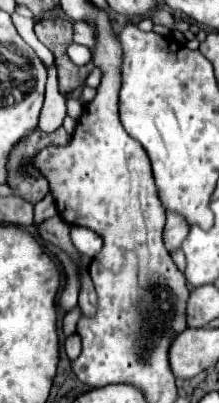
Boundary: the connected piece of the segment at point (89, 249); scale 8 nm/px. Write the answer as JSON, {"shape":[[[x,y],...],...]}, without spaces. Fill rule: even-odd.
{"shape":[[[71,227],[71,241],[75,245],[75,249],[81,253],[81,255],[87,255],[87,257],[95,257],[103,245],[101,237],[87,229],[87,227]]]}

